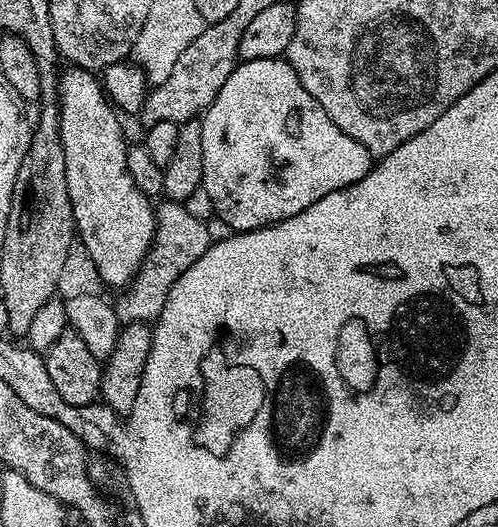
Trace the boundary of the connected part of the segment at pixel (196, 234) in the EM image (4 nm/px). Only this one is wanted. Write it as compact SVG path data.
M162 200L156 206L157 226L153 236L153 245L141 264L137 276L129 282L127 288L115 301L117 319L122 323L131 321L156 322L163 311L163 303L167 303L167 295L171 295L171 287L175 287L175 279L183 275L210 247L209 225L191 215L184 203L180 201Z

